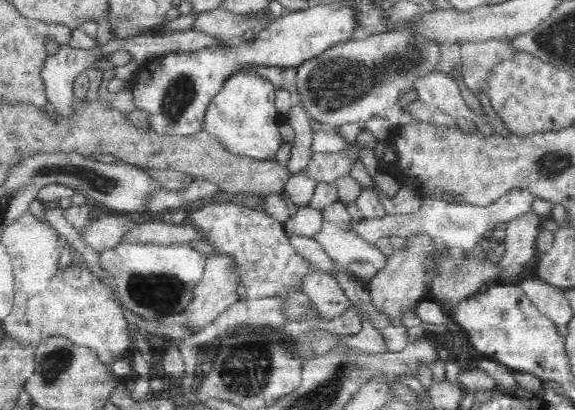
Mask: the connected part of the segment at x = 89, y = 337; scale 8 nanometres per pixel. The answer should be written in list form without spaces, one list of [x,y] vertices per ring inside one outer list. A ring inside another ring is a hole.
[[[74,260],[63,271],[56,263],[56,271],[48,285],[28,297],[24,315],[37,337],[64,337],[78,347],[98,353],[96,357],[110,366],[119,358],[128,356],[133,345],[119,304],[110,290],[94,279],[81,260]]]

